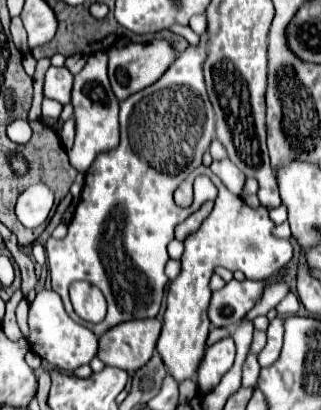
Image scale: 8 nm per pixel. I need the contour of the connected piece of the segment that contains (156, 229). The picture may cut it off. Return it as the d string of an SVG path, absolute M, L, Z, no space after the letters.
M201 35L197 47L189 45L167 69L167 73L153 83L151 87L127 97L121 101L121 143L117 149L103 153L95 159L85 175L85 187L81 193L81 201L73 213L73 221L69 225L69 233L63 239L49 237L45 243L47 253L47 267L51 275L53 291L57 291L63 299L65 311L71 313L69 301L69 285L73 281L89 281L91 285L99 287L107 299L107 317L101 323L89 323L81 317L77 323L89 327L95 335L103 335L111 327L133 321L133 319L147 319L155 317L161 309L165 285L169 283L165 275L165 263L169 261L167 245L175 239L175 227L183 223L191 213L195 213L205 202L214 201L218 190L207 176L199 176L194 181L194 201L189 209L177 207L173 201L173 191L179 183L201 165L205 151L209 151L211 141L215 139L215 117L213 107L209 103L203 79L203 63L205 63L205 49L207 49L209 35Z

